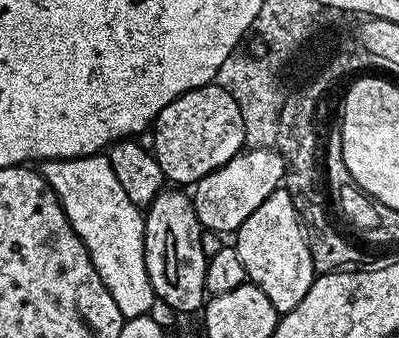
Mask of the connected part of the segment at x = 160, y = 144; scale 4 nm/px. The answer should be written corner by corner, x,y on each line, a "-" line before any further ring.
215,83
201,85
168,103
168,107
164,107
164,111
160,111
154,118
152,128
155,133
155,147
152,152
160,163
160,171
167,182
178,187
193,186
200,178
207,177
212,171
231,161
236,154
243,152
245,146
244,121
240,117
236,100

